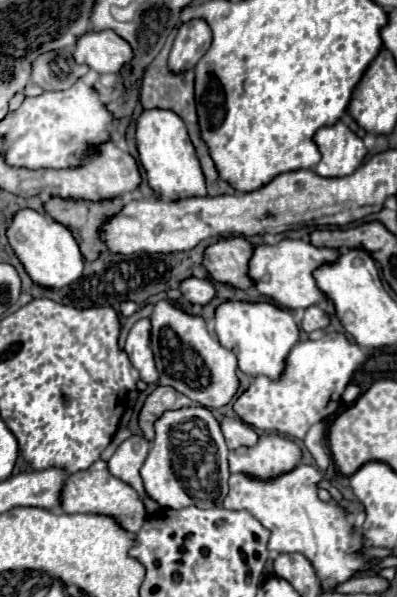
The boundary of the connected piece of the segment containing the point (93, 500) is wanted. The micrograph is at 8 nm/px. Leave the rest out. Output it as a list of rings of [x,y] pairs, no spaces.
[[[104,460],[94,462],[84,472],[76,472],[76,474],[66,476],[62,492],[60,492],[60,506],[68,514],[90,512],[90,514],[114,516],[118,520],[118,524],[122,528],[126,528],[128,532],[138,532],[146,520],[146,508],[144,508],[142,500],[138,498],[138,494],[126,482],[112,476],[108,472],[108,464]]]

